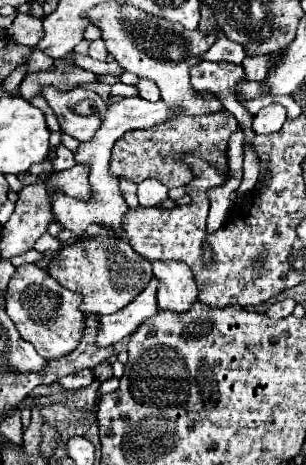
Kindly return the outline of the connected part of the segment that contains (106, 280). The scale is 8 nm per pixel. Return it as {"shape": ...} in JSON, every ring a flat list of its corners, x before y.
{"shape":[[100,229,92,239,78,239,78,243,64,247,58,255,50,261,48,273,66,289,78,291,84,295,80,309,84,313,108,315,124,309,128,303,136,299,150,283,152,265,142,255,138,255,128,241,114,233,106,233]]}

